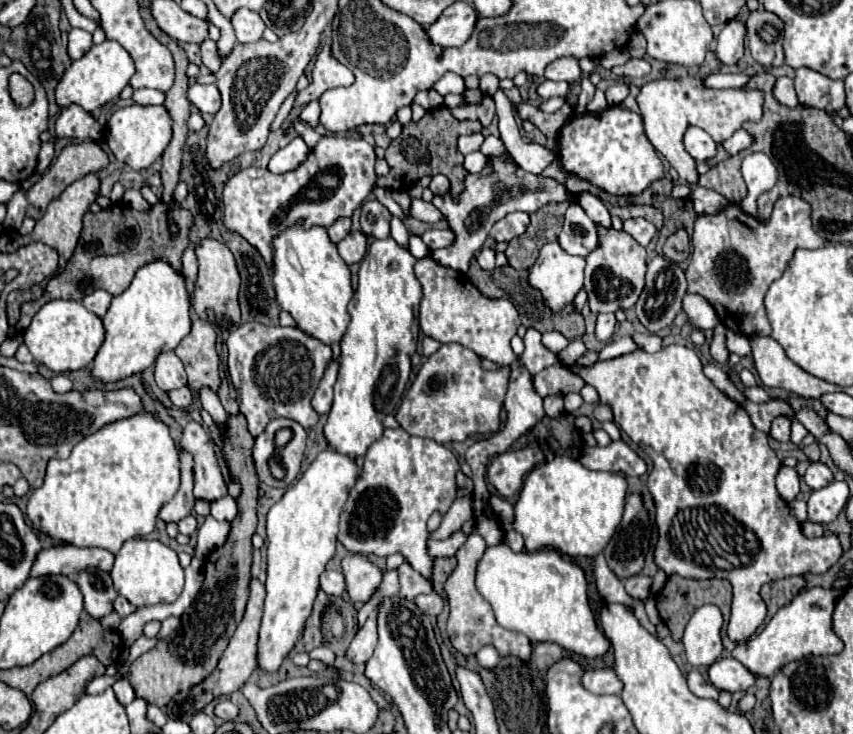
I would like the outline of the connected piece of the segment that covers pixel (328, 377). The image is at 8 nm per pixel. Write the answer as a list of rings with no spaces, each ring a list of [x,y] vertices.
[[[331,359],[327,369],[325,369],[325,375],[313,395],[313,409],[319,413],[319,415],[325,415],[329,413],[331,409],[331,403],[333,403],[333,385],[335,385],[335,379],[337,379],[337,371],[339,371],[339,361],[337,359]]]

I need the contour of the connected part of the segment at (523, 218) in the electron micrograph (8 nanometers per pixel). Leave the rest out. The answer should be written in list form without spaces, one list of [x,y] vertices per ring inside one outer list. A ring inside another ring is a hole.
[[[509,213],[501,221],[497,221],[491,229],[491,237],[495,243],[509,243],[513,237],[519,237],[529,225],[529,215],[527,213]]]

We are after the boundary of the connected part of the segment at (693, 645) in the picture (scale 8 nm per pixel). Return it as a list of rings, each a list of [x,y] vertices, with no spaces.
[[[703,605],[703,607],[699,607],[693,613],[691,621],[687,623],[685,635],[683,635],[683,645],[685,645],[687,661],[693,667],[709,667],[709,665],[713,665],[719,659],[719,655],[723,651],[723,643],[721,643],[721,637],[719,637],[721,627],[723,627],[723,615],[721,615],[717,605]]]

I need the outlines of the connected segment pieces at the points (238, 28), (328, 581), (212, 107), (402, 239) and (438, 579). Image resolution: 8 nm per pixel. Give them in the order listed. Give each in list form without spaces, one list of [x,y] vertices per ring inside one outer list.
[[[239,9],[233,19],[233,29],[235,29],[235,35],[241,43],[251,43],[251,41],[257,41],[261,39],[263,31],[265,31],[265,23],[263,19],[259,17],[259,13],[253,13],[253,11],[247,11],[247,9]]]
[[[323,571],[323,591],[327,595],[335,595],[341,597],[345,591],[345,581],[343,581],[343,573],[341,571]]]
[[[189,85],[187,99],[201,111],[201,113],[215,113],[221,107],[221,95],[215,85]]]
[[[393,217],[393,219],[391,219],[391,237],[393,237],[397,243],[401,243],[403,247],[407,247],[407,235],[409,235],[409,231],[407,231],[403,219]]]
[[[437,557],[433,559],[433,573],[431,573],[431,583],[433,589],[441,595],[443,593],[443,583],[447,579],[447,575],[455,569],[455,557]]]

